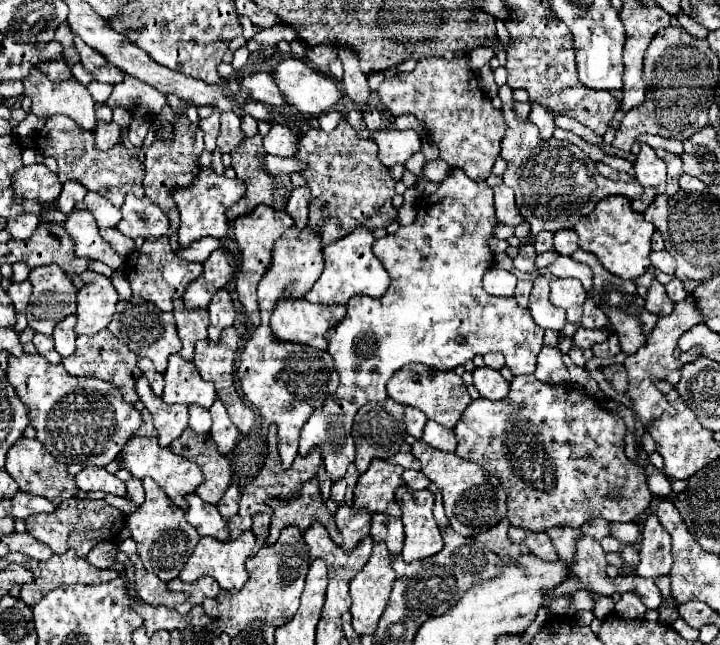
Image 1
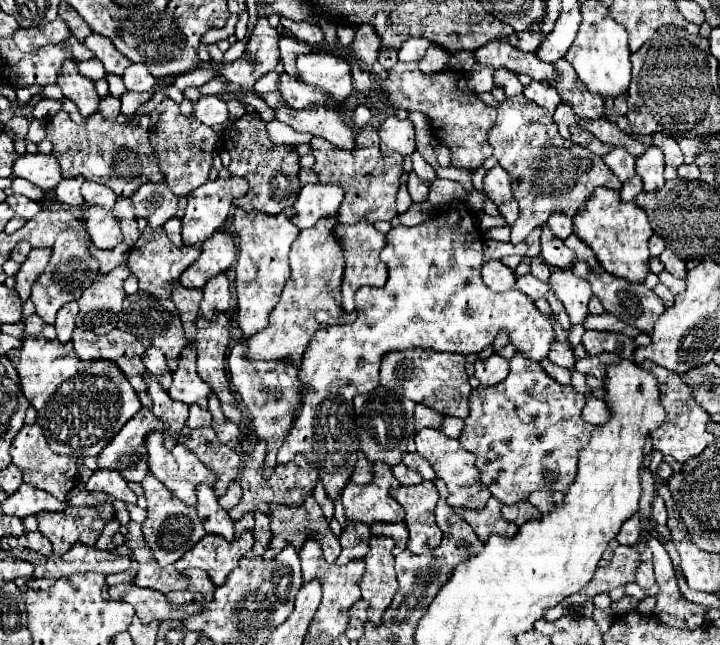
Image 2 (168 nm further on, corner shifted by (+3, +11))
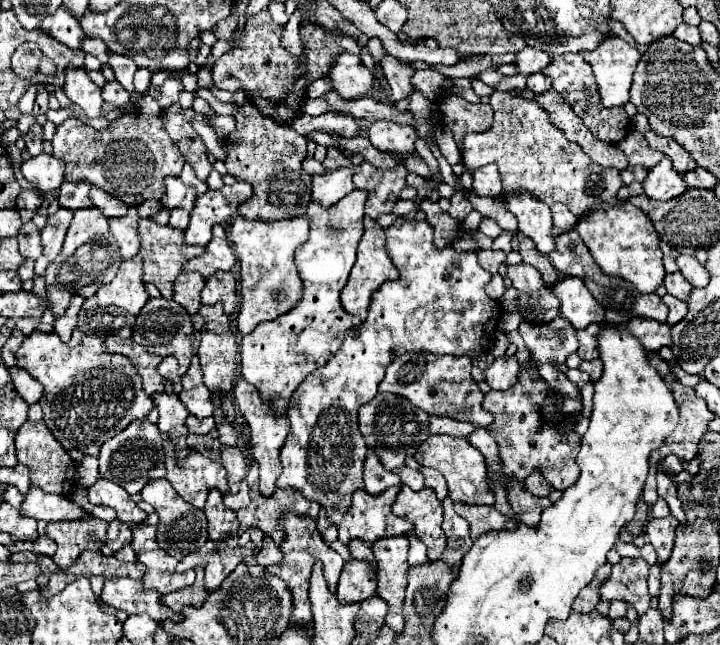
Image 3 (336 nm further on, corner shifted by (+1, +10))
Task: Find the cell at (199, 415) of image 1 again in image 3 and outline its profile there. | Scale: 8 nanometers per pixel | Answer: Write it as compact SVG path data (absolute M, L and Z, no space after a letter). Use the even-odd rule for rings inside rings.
M190 416L186 420L186 426L188 426L190 434L208 434L210 430L214 430L214 418L202 418L202 420L198 420L198 418Z

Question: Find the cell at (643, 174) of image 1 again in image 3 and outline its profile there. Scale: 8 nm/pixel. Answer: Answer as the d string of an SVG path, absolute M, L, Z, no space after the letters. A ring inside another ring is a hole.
M662 158L658 166L654 166L644 180L644 194L654 200L670 200L684 194L690 186L684 182L682 174L672 168L668 158Z

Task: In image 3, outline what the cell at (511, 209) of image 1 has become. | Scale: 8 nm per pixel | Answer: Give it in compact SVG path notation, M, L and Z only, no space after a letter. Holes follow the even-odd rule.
M486 164L472 172L472 192L476 196L498 196L502 192L500 172L496 170L496 164Z

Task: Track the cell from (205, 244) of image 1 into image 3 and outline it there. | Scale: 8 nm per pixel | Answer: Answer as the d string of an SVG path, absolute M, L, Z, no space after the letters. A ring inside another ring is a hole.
M170 210L170 226L176 226L178 230L186 230L188 226L188 218L190 218L190 212L188 210Z

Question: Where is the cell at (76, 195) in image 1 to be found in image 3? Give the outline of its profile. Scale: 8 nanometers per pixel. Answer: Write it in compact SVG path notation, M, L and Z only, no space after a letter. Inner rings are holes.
M64 182L60 186L60 206L68 208L68 210L80 210L80 208L94 208L90 198L88 198L88 190L92 184L88 182Z

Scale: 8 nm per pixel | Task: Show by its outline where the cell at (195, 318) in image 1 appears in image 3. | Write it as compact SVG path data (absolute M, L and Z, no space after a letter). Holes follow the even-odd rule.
M182 270L174 282L174 300L186 308L186 312L192 316L194 330L202 330L204 322L200 316L200 292L204 288L204 276L200 272L186 272Z

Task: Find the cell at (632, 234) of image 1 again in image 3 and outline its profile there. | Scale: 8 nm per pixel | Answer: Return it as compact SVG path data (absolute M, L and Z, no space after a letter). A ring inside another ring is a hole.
M620 202L608 210L594 210L582 218L576 230L596 264L600 264L606 274L632 282L642 294L656 292L656 288L662 284L666 270L662 264L660 234L640 208L632 206L630 202Z

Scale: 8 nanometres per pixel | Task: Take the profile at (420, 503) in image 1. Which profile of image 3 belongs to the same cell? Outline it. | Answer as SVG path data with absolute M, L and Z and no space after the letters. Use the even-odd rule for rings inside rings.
M402 486L394 510L396 516L414 522L416 536L428 548L428 558L438 560L446 548L446 536L442 532L442 504L432 494L432 488L412 492L412 488Z

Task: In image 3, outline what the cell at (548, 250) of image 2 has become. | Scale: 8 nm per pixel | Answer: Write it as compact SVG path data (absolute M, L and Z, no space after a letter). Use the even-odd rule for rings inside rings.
M502 192L502 198L506 202L506 210L510 210L518 218L518 230L524 236L532 238L542 254L550 254L554 246L554 238L550 236L550 208L538 198L534 198L530 192Z

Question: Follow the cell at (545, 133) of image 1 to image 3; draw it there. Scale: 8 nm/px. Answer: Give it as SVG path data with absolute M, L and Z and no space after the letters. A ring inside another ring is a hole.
M538 72L538 74L530 74L530 76L528 76L526 86L528 86L534 94L540 94L540 92L552 88L552 80L550 80L548 76L544 76L542 72Z

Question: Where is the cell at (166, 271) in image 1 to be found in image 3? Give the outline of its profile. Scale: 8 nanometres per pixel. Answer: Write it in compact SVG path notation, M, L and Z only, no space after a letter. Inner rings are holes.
M140 220L138 226L140 238L142 238L142 250L140 258L144 260L144 282L152 282L164 298L172 298L172 286L176 276L180 274L182 266L200 254L204 254L204 246L188 246L184 244L184 232L172 228L172 226L160 226L154 220Z

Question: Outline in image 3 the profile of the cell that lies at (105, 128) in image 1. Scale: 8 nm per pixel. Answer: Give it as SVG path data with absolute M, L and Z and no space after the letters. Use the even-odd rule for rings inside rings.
M118 80L106 82L102 88L102 96L104 96L104 102L116 104L116 106L128 106L128 102L130 102L130 94L122 88L122 84Z

